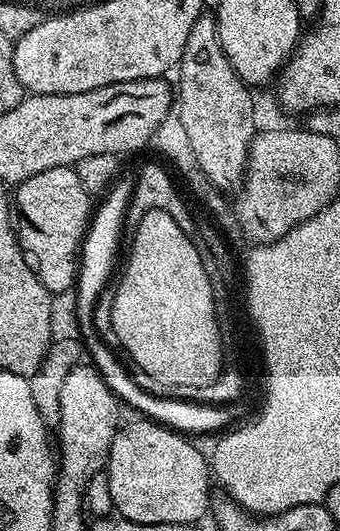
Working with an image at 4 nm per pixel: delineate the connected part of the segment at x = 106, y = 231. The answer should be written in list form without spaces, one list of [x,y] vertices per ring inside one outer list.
[[[120,175],[117,180],[110,185],[110,189],[98,203],[100,204],[98,210],[96,207],[90,219],[89,229],[85,234],[85,240],[81,248],[77,282],[75,285],[75,293],[77,292],[75,296],[75,318],[79,326],[79,338],[86,353],[88,355],[91,353],[91,357],[89,358],[93,366],[97,369],[97,372],[103,380],[107,382],[108,388],[116,394],[118,401],[121,401],[124,405],[126,403],[133,409],[139,411],[136,413],[139,413],[142,417],[154,420],[158,424],[162,424],[182,434],[195,435],[201,432],[215,432],[219,429],[219,431],[222,431],[234,425],[242,418],[245,418],[241,416],[245,416],[250,412],[251,408],[244,403],[245,401],[238,400],[227,405],[209,405],[154,397],[143,391],[143,389],[139,388],[139,386],[133,382],[129,373],[118,360],[114,349],[107,347],[95,330],[93,320],[94,307],[97,305],[97,300],[102,290],[104,290],[112,279],[110,276],[115,264],[117,244],[119,242],[121,228],[125,226],[130,198],[133,197],[135,180],[136,177],[134,175]]]

